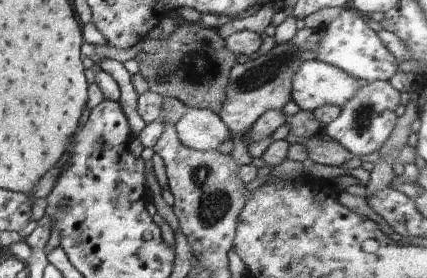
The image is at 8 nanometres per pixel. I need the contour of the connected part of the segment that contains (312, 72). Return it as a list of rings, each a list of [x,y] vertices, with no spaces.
[[[303,62],[293,76],[292,102],[298,109],[314,111],[325,105],[342,108],[366,82],[327,62]]]

